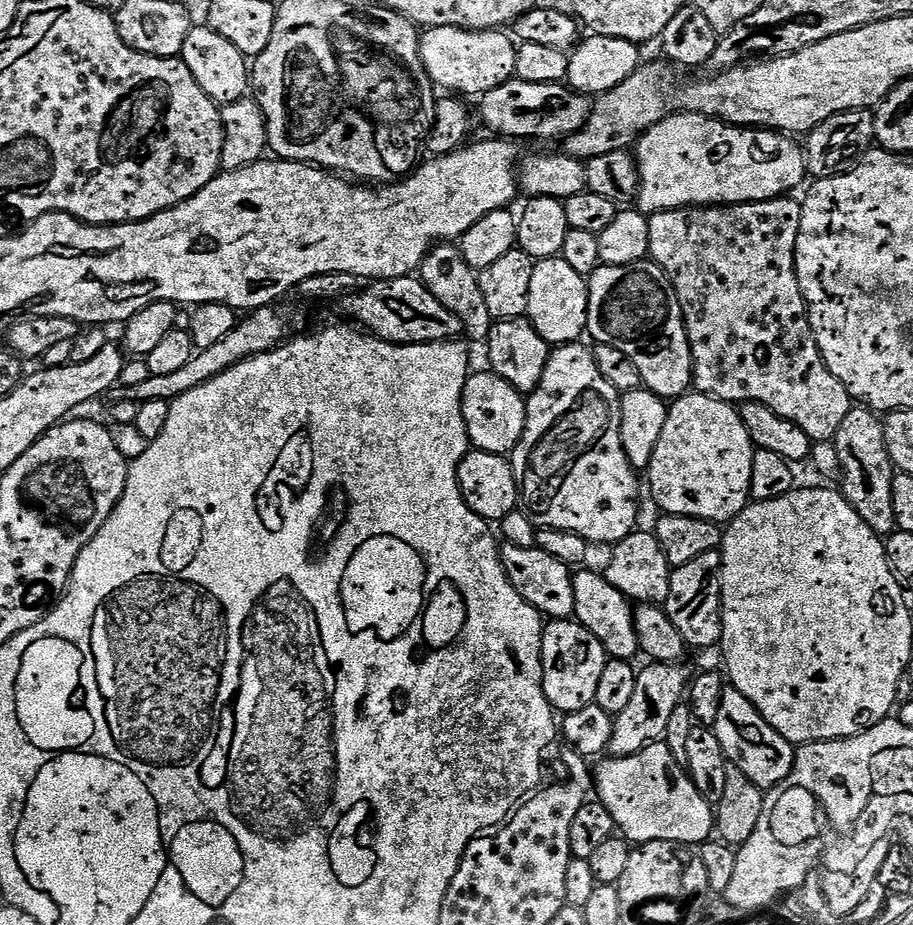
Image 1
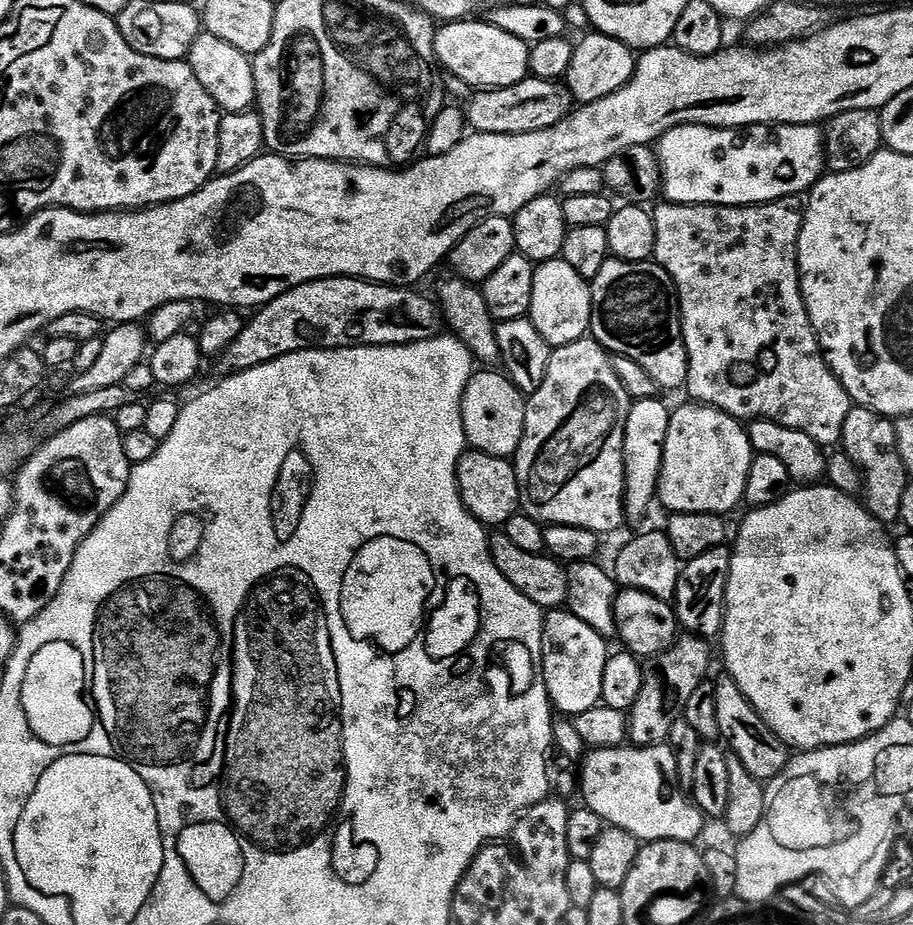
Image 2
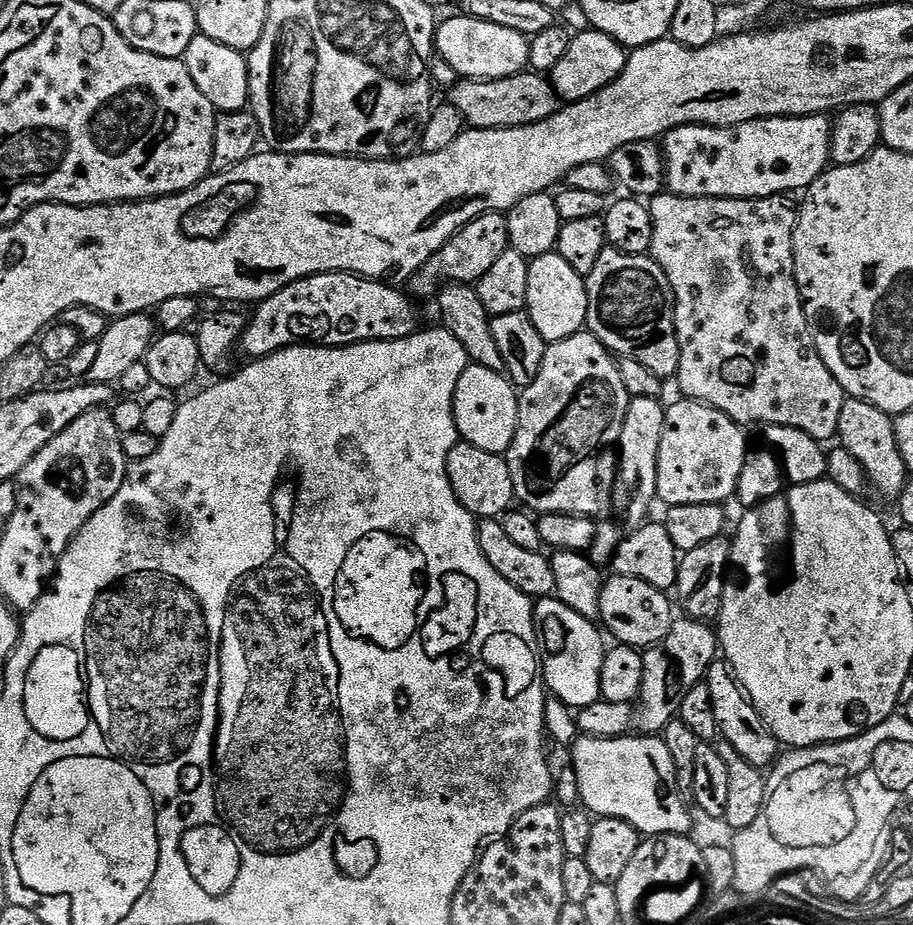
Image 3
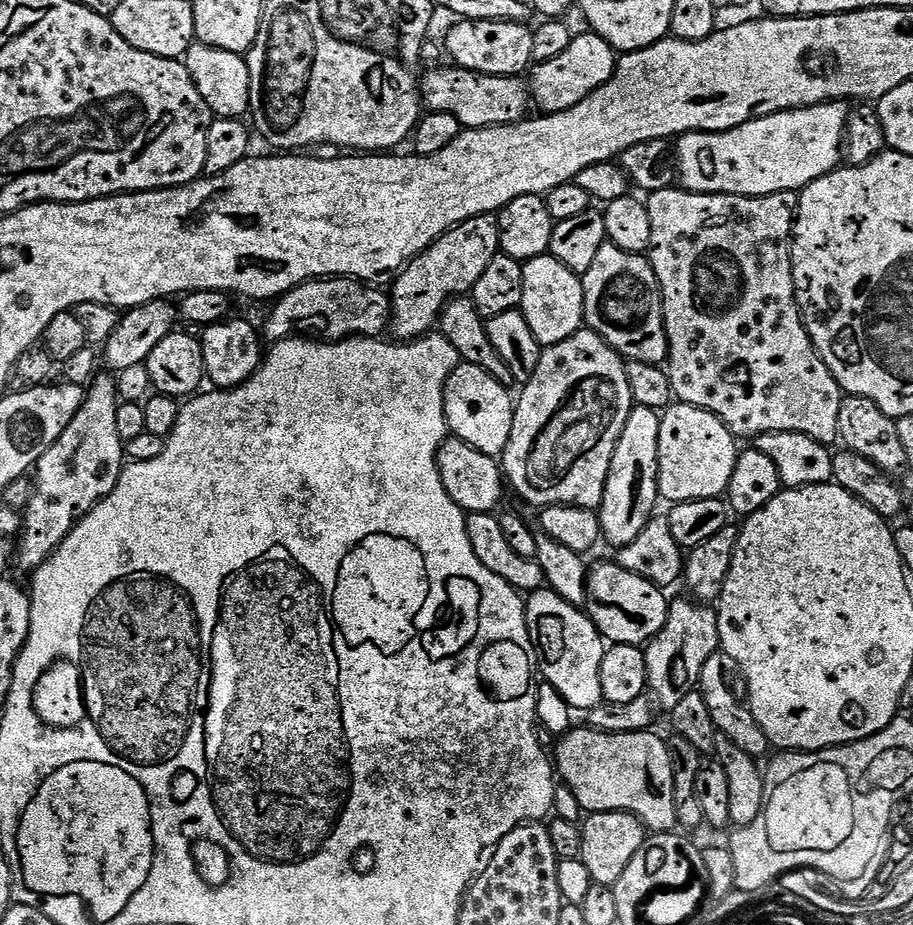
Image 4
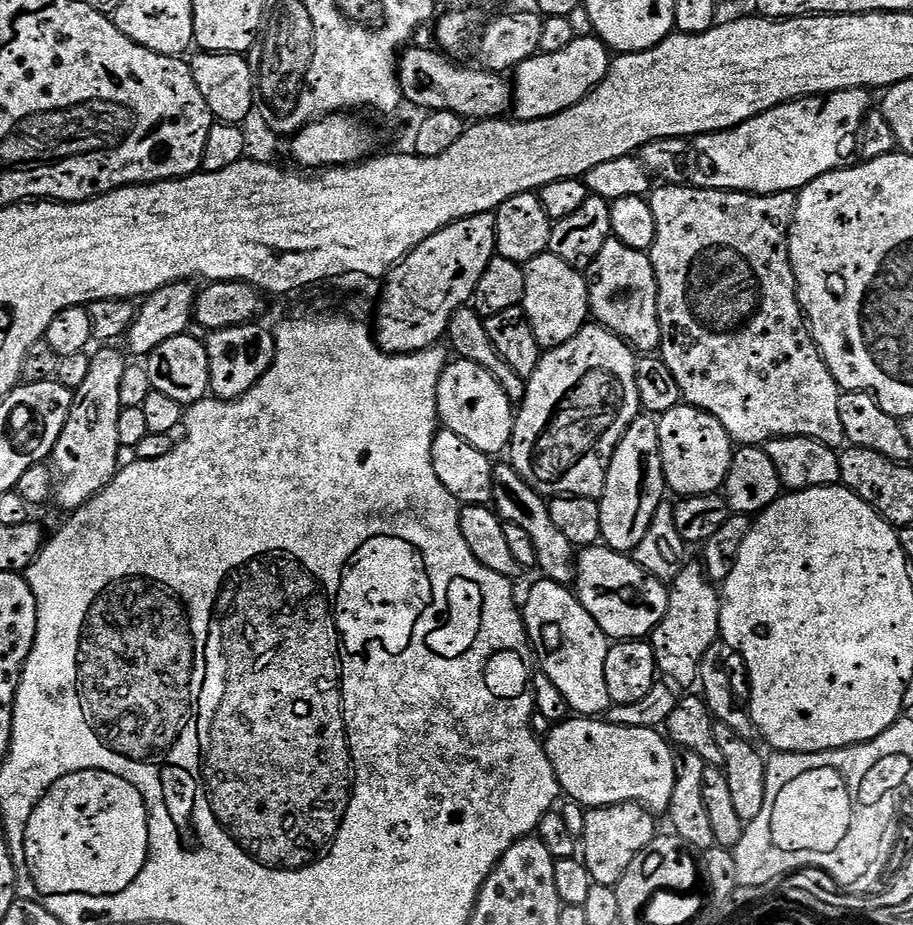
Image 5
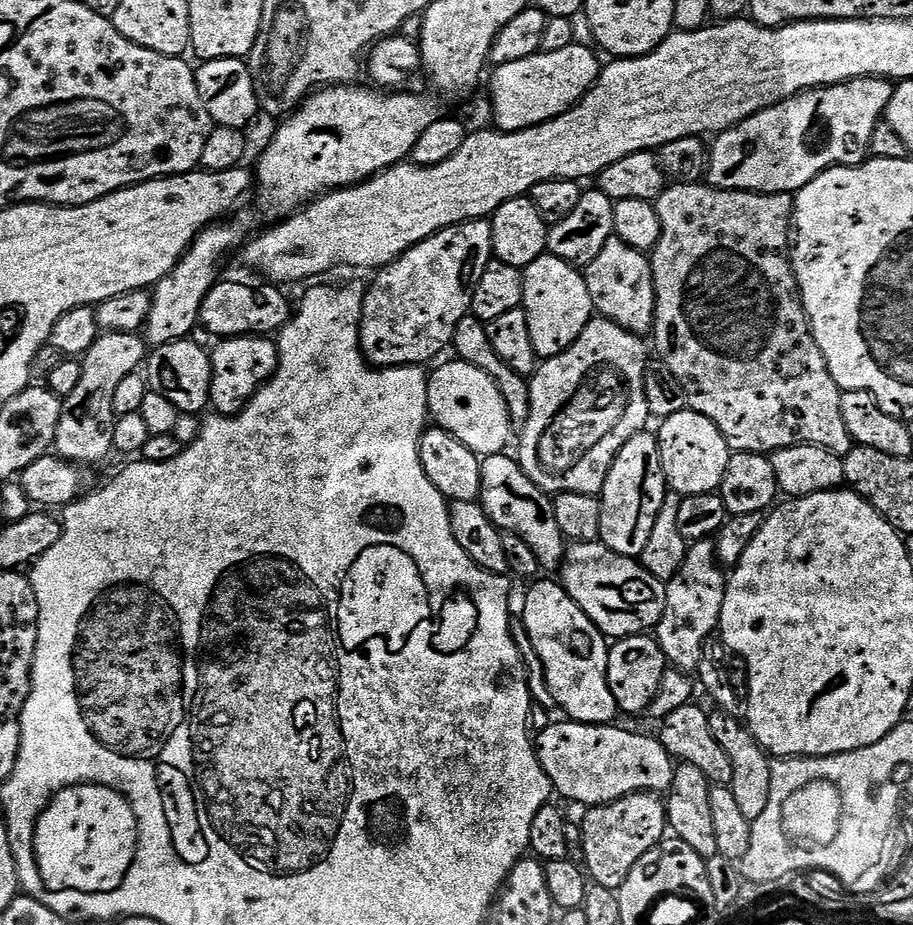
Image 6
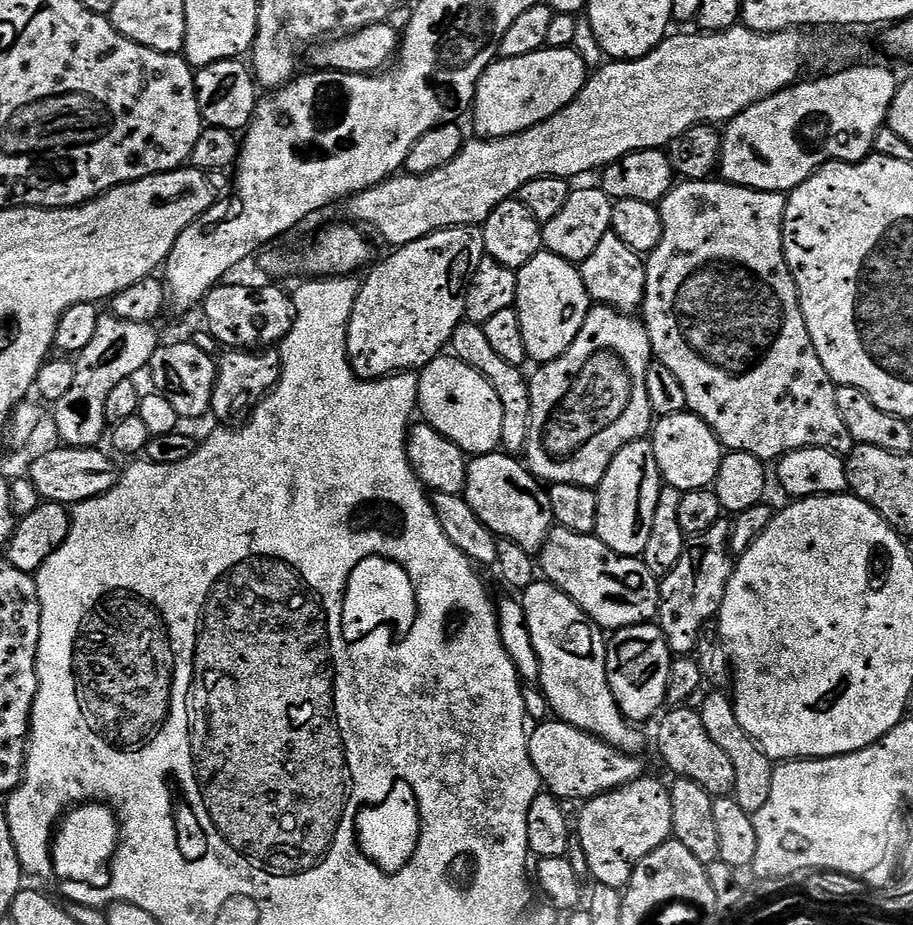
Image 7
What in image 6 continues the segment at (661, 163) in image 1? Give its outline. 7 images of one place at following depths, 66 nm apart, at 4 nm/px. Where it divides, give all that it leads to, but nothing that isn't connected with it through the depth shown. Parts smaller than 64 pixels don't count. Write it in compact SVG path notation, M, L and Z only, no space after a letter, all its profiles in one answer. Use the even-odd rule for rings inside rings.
M863 76L857 80L847 80L841 84L830 84L827 88L809 88L806 92L799 92L796 96L791 96L789 100L778 102L769 108L763 108L758 114L754 114L750 118L746 118L742 123L728 128L715 137L716 141L711 141L708 150L708 170L706 180L713 188L731 188L734 192L786 192L795 194L799 192L802 186L806 186L818 174L822 174L827 168L835 168L837 166L851 166L854 164L863 164L869 155L868 147L870 146L870 134L874 134L874 126L878 126L878 122L885 119L888 103L892 97L893 81L878 76Z

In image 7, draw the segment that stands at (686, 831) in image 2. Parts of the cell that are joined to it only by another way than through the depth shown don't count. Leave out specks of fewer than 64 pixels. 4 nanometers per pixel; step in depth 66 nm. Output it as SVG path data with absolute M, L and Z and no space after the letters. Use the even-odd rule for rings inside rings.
M559 718L537 723L529 731L528 749L530 762L534 762L534 770L538 770L541 785L561 802L591 800L593 796L612 792L632 780L639 780L646 772L640 758L611 748L604 740L565 724Z

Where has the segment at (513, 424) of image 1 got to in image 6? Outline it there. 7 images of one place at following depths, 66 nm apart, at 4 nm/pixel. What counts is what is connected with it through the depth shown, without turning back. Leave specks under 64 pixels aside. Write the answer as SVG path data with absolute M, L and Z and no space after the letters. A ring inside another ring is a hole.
M452 358L449 364L444 364L441 368L431 369L428 377L428 410L435 427L444 428L450 434L454 434L458 442L470 446L470 450L474 450L481 458L501 455L507 449L504 447L507 446L508 439L511 436L513 439L514 436L512 417L509 416L506 402L502 394L498 394L498 386L494 386L490 374L478 370L478 366L470 366L459 358Z

